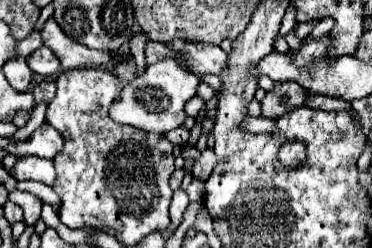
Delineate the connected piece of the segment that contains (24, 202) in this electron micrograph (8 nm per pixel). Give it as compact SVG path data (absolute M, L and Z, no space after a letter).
M16 191L16 203L24 209L24 221L28 225L34 225L40 219L40 205L42 201L26 191Z

